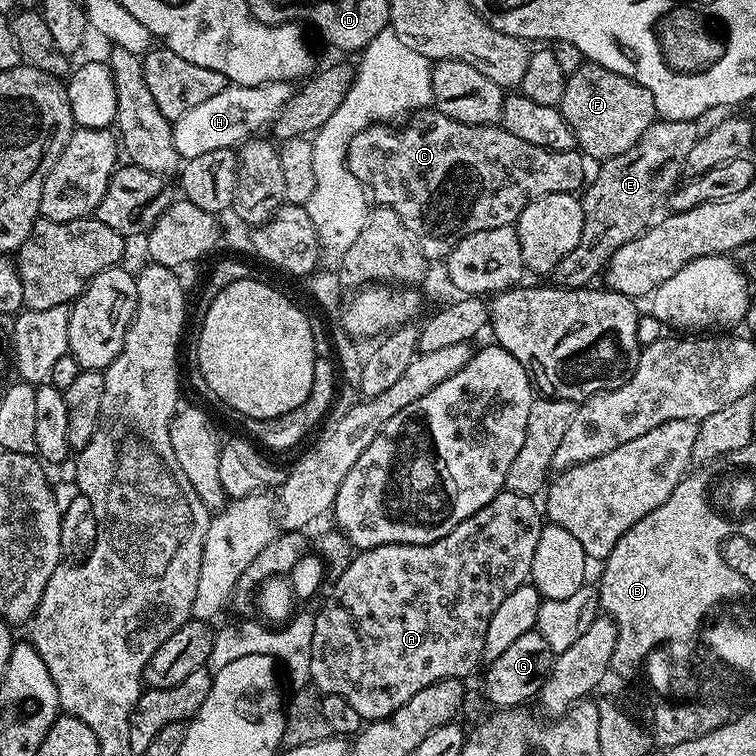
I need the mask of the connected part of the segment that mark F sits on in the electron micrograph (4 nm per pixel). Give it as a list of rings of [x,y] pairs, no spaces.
[[[586,62],[564,81],[562,102],[558,105],[576,139],[576,148],[585,157],[593,156],[596,162],[626,154],[656,119],[656,107],[650,90],[638,86],[614,70]]]

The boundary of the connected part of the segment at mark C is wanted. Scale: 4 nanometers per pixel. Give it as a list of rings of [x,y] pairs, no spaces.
[[[421,110],[400,127],[404,126],[405,128],[400,128],[395,132],[395,127],[373,124],[363,128],[358,134],[354,134],[354,138],[348,147],[348,169],[354,174],[354,178],[360,180],[360,183],[364,185],[370,193],[371,199],[377,205],[394,209],[398,218],[402,218],[406,230],[410,230],[410,234],[416,239],[416,245],[419,246],[420,253],[432,262],[436,262],[436,260],[443,261],[452,253],[454,246],[458,246],[458,242],[462,242],[462,238],[474,234],[478,230],[494,230],[498,226],[515,225],[517,218],[522,214],[522,210],[526,210],[526,206],[530,206],[530,202],[534,202],[534,198],[542,198],[542,194],[554,194],[555,192],[579,193],[586,184],[586,176],[584,180],[584,163],[586,163],[586,160],[579,151],[555,152],[554,150],[546,150],[542,146],[533,146],[530,142],[522,142],[522,138],[507,132],[499,123],[467,124],[466,122],[458,122],[449,116],[444,116],[441,112],[435,110]]]

